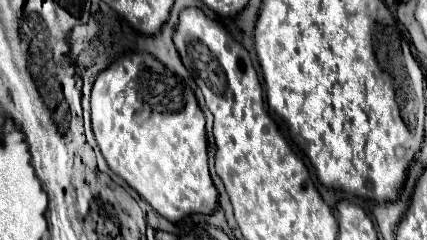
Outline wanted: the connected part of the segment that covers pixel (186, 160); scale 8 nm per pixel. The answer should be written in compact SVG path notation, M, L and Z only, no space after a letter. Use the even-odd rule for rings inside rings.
M142 53L142 61L118 59L104 69L92 87L92 131L108 167L122 177L144 201L148 201L162 217L178 223L186 215L212 213L218 191L210 179L206 153L206 119L198 107L194 91L184 85L170 69L166 69L150 53Z

